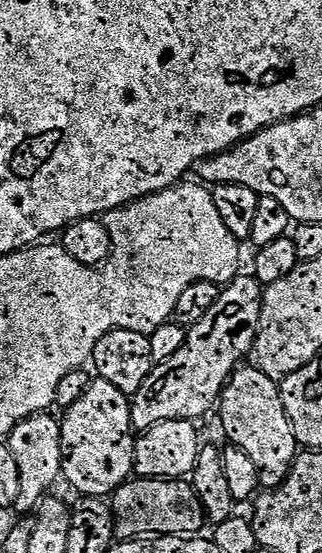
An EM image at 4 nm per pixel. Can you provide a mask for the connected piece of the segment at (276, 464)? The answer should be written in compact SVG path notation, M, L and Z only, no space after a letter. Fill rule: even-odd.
M247 364L232 374L217 403L217 415L223 421L226 441L241 448L259 473L259 484L263 488L280 486L289 476L291 465L301 453L299 441L295 439L293 424L282 403L280 383L265 376L254 365Z

